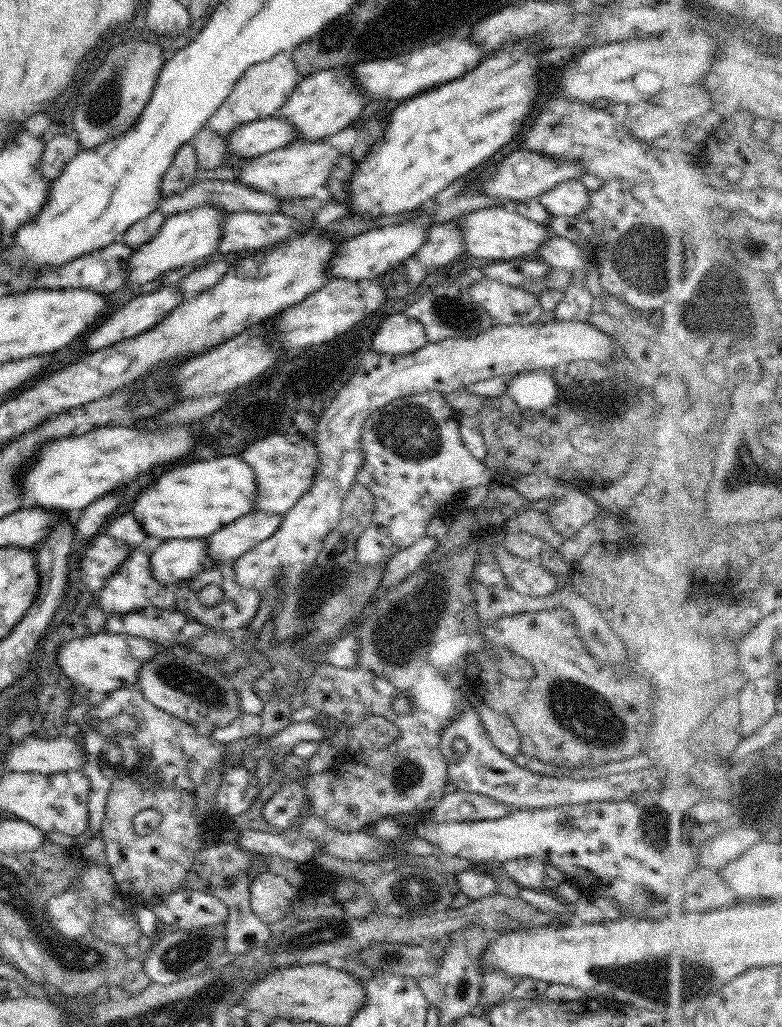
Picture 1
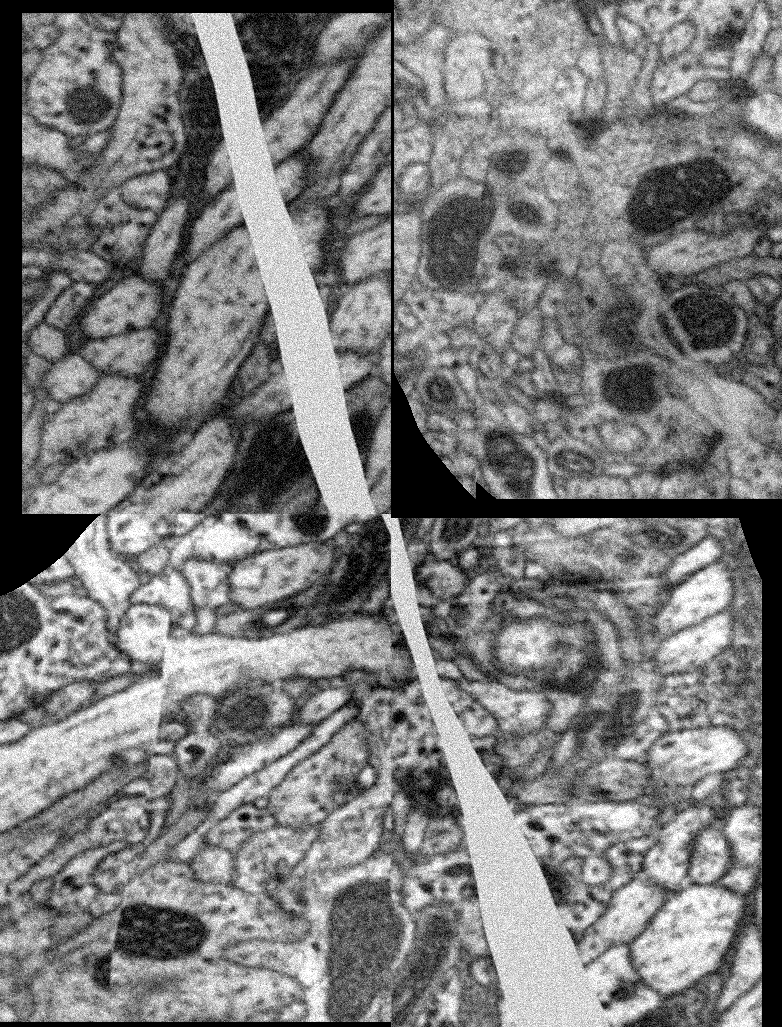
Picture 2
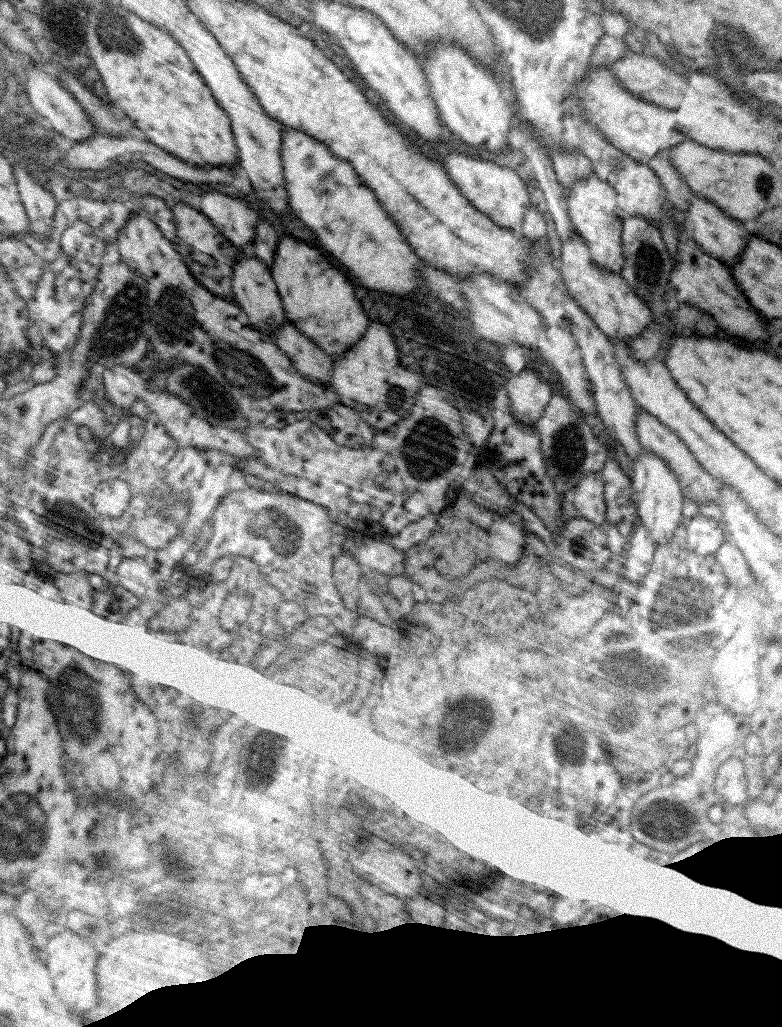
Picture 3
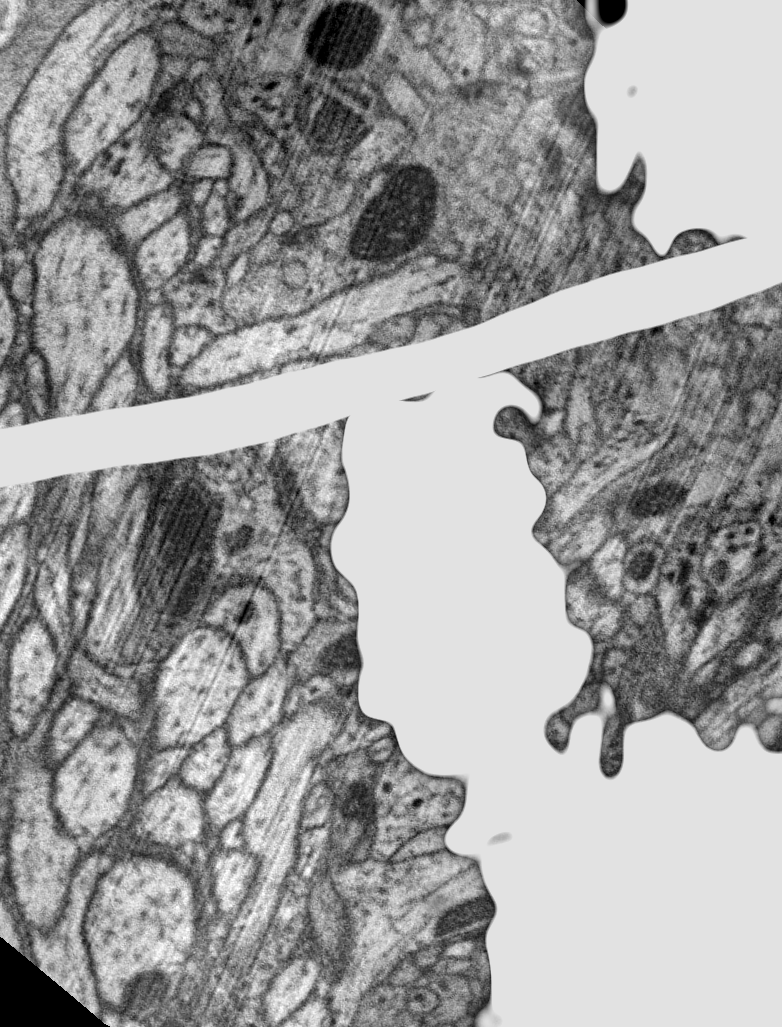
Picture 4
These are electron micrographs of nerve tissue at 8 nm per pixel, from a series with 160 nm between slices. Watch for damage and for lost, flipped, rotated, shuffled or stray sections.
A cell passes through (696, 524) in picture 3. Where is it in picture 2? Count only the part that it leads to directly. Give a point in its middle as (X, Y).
(73, 376)

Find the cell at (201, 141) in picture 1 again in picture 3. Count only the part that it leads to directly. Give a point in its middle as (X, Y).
(678, 193)

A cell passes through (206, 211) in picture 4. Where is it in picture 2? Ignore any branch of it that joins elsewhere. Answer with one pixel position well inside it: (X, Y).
(66, 312)

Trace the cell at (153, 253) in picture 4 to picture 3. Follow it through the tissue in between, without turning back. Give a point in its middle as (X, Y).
(659, 508)

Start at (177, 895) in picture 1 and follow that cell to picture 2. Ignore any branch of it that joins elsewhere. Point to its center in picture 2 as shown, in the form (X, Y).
(434, 582)

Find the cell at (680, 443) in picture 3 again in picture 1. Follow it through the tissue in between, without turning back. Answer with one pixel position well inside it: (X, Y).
(443, 243)

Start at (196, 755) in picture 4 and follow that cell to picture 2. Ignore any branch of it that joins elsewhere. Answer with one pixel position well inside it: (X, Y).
(711, 860)

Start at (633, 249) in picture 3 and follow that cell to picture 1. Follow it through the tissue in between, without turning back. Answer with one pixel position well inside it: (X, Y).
(230, 196)

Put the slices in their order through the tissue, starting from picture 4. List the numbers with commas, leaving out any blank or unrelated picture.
4, 2, 1, 3

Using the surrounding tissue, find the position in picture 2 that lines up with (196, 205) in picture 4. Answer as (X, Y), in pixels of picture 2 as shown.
(97, 328)

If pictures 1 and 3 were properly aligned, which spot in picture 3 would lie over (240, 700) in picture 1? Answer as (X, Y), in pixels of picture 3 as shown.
(130, 348)

